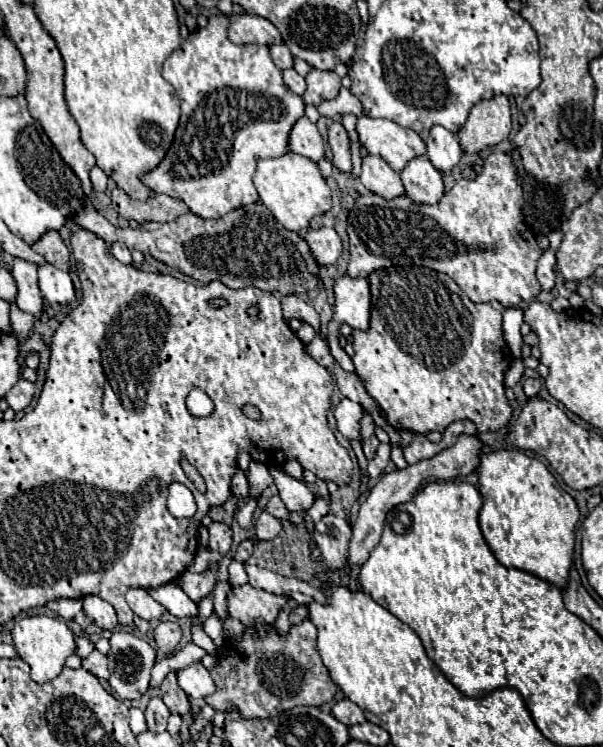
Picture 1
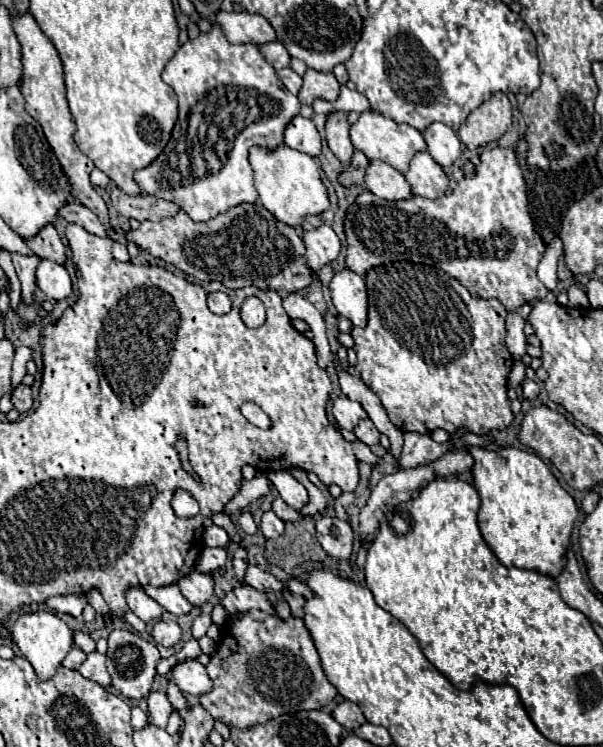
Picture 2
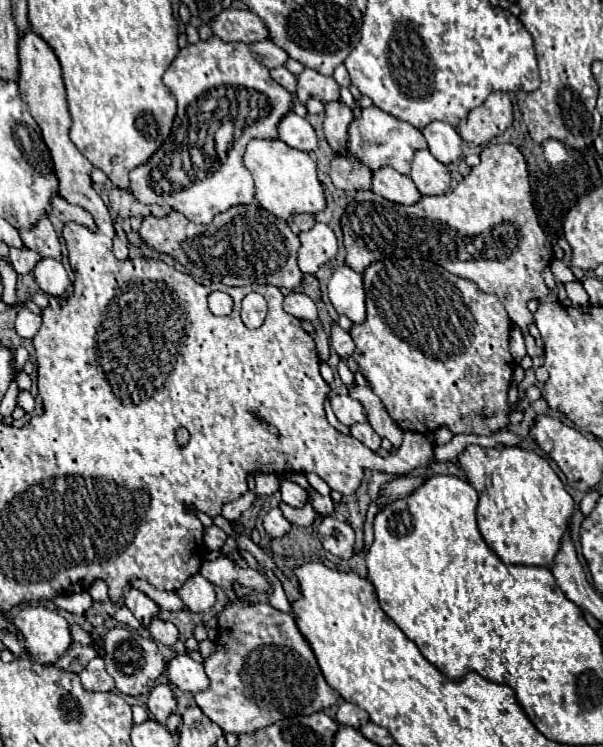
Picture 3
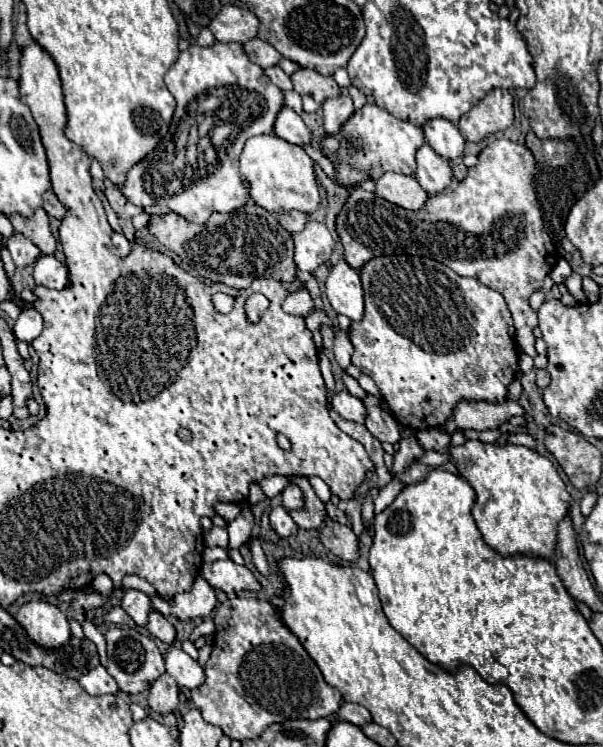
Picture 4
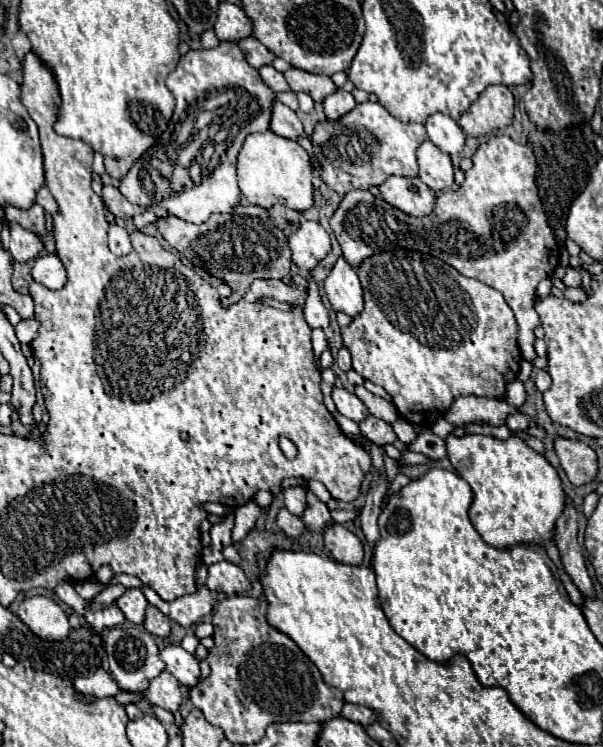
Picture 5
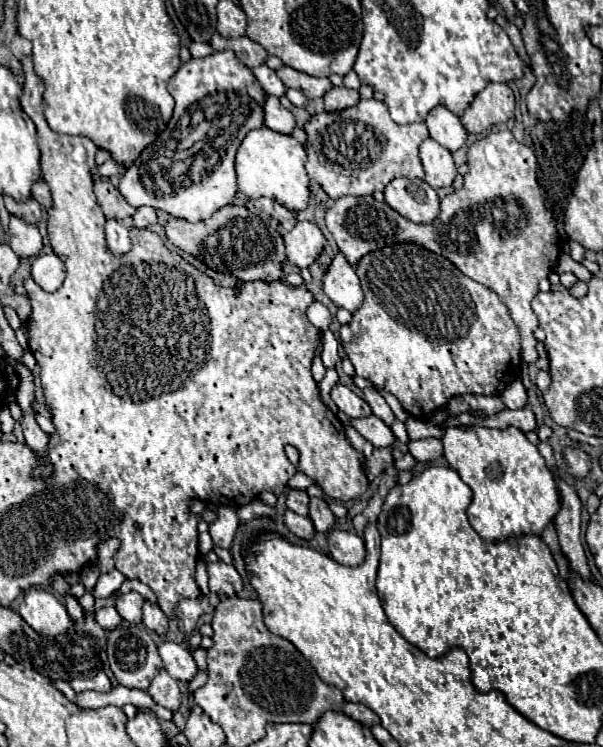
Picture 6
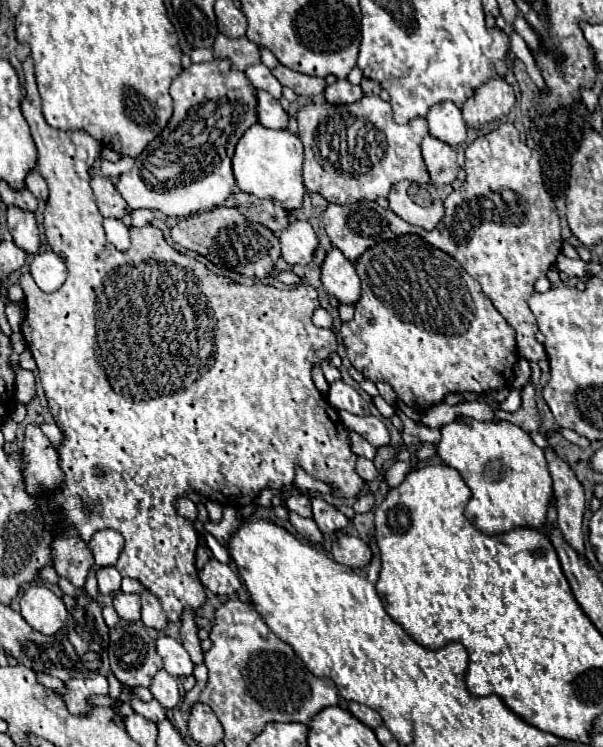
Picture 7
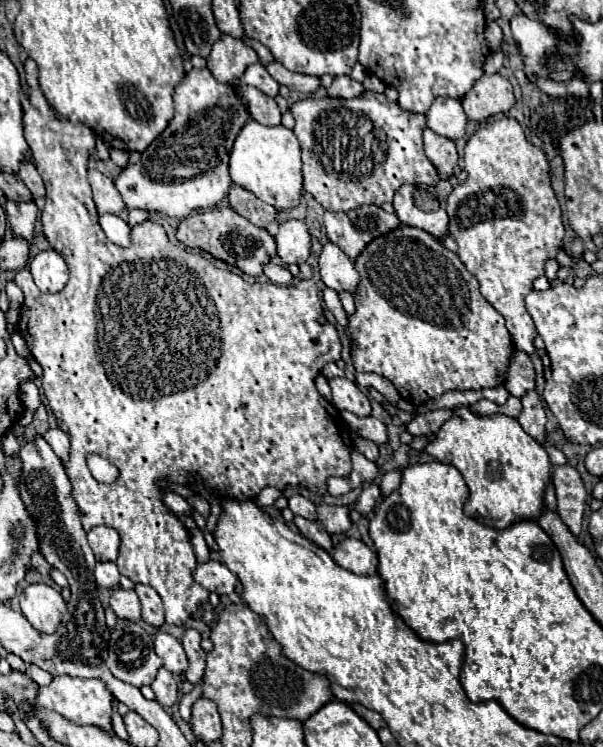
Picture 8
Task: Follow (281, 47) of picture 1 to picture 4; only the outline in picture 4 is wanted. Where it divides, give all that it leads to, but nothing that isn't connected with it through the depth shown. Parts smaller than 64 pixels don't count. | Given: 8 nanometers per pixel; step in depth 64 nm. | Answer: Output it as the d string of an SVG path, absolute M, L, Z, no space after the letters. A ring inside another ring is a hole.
M258 38L248 40L248 42L244 44L244 50L246 50L246 54L248 54L250 62L258 64L260 68L276 66L276 64L278 64L278 60L282 58L282 56L274 50L274 46L270 46L268 42L262 42L262 40L258 40Z

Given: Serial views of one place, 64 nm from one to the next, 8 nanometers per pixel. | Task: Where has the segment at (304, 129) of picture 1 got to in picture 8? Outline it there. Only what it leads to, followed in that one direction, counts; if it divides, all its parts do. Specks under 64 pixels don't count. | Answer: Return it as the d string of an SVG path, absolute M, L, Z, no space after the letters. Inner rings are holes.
M234 86L234 90L244 100L248 114L256 122L268 124L268 126L280 124L282 114L280 114L276 102L270 96L264 96L264 92L260 92L258 88L252 88L252 86Z

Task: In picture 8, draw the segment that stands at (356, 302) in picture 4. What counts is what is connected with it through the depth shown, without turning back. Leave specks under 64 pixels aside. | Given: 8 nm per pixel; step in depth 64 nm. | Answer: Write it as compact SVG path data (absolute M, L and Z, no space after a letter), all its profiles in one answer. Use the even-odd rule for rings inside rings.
M326 242L322 246L320 276L322 276L322 282L336 292L340 290L354 292L358 284L358 272L354 268L354 262L334 242Z

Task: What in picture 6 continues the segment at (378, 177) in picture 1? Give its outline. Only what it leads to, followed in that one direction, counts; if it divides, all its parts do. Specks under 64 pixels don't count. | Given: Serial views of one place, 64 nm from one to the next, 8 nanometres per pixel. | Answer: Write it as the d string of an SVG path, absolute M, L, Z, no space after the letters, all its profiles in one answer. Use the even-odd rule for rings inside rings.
M396 178L384 190L386 204L416 224L432 224L440 214L440 200L424 180Z

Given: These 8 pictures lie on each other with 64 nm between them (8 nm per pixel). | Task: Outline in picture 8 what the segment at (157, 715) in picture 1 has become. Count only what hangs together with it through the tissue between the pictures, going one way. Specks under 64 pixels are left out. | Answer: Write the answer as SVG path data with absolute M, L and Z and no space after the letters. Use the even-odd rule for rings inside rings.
M166 668L158 670L156 680L152 682L152 690L162 706L172 706L178 700L178 684L174 680L174 674L168 672Z

